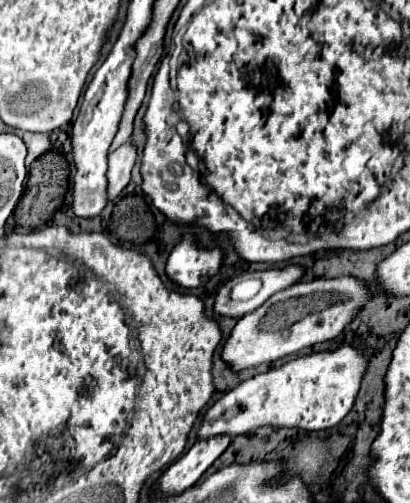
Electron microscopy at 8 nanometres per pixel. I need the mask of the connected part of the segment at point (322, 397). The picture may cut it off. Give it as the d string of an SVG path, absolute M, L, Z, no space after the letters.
M340 347L336 351L326 351L326 353L312 353L294 361L288 361L282 367L270 369L262 375L256 375L248 381L242 381L238 387L234 387L228 395L220 397L206 413L204 419L200 421L198 435L196 439L210 439L210 437L220 437L220 435L240 435L248 433L256 427L262 425L276 425L276 427L300 427L306 431L322 431L338 425L346 413L352 409L354 399L358 395L358 387L362 381L362 373L366 371L366 359L362 353L354 347Z

